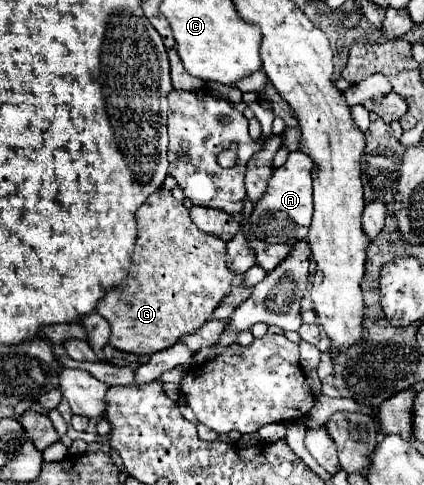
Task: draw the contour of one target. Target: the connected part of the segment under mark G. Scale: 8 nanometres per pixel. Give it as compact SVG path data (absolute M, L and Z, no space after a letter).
M158 189L152 193L136 211L138 221L138 239L132 255L132 265L126 281L118 287L110 289L100 301L96 311L108 319L112 327L110 345L128 351L128 353L156 353L172 347L182 335L196 331L202 323L206 323L216 311L218 303L226 295L230 295L234 271L226 267L226 241L216 235L206 235L194 227L188 209L184 203L172 197L172 191Z

